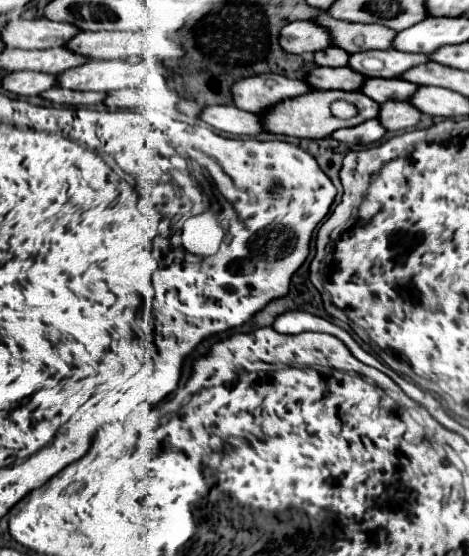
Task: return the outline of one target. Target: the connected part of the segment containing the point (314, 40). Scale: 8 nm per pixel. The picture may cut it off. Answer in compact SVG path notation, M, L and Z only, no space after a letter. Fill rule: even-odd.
M294 21L294 23L288 23L286 27L282 27L278 43L286 53L306 55L306 53L326 49L330 45L330 39L326 39L326 31L318 31L318 27L314 27L314 23Z

